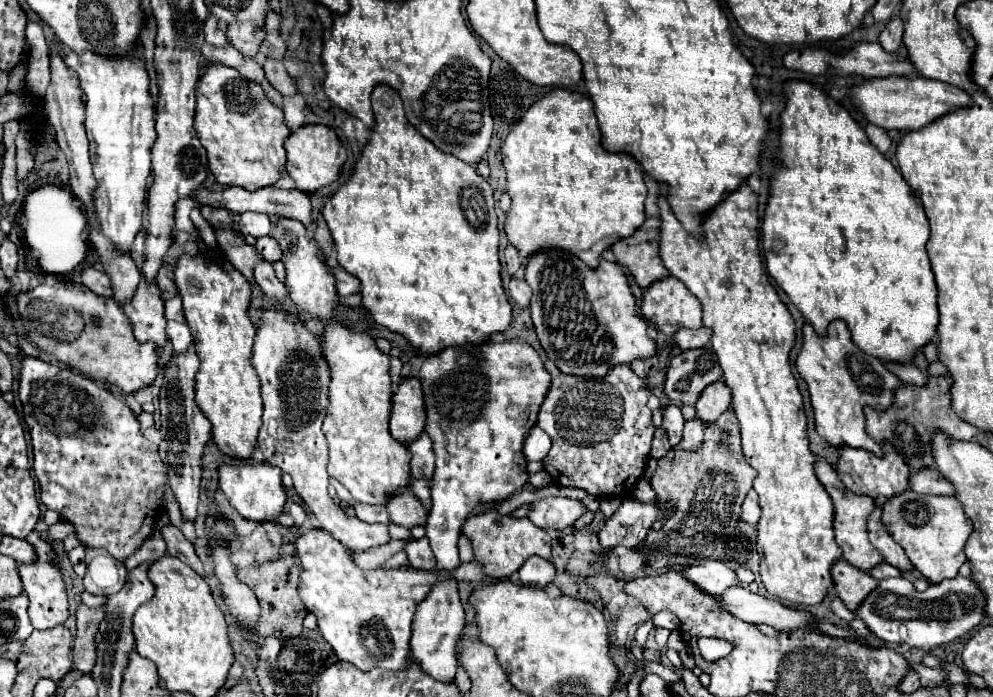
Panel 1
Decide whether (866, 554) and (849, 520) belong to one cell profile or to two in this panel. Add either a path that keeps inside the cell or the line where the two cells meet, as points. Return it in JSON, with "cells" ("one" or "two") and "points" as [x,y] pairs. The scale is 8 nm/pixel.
{"cells":"one","points":[[858,537]]}

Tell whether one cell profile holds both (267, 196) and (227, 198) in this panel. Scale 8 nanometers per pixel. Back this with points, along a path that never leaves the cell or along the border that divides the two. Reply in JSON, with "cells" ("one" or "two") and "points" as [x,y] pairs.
{"cells":"one","points":[[247,197]]}

